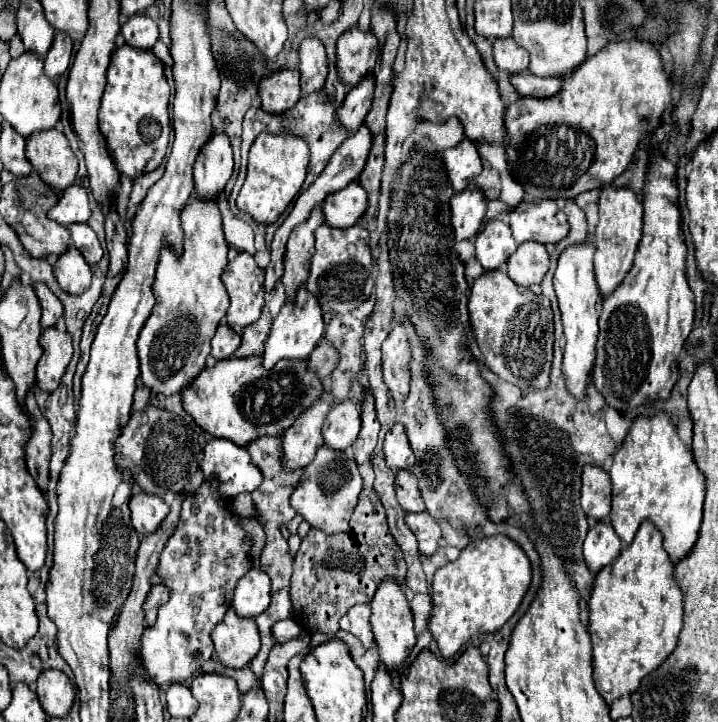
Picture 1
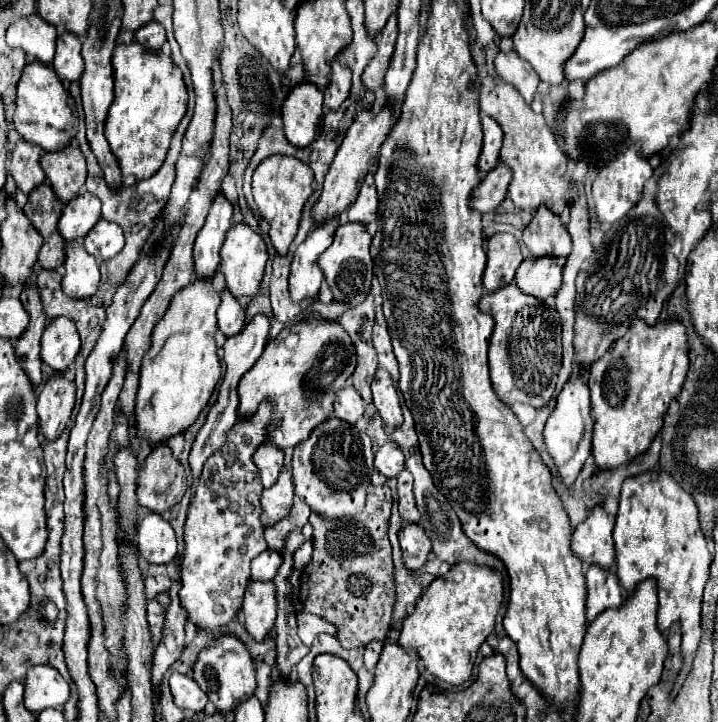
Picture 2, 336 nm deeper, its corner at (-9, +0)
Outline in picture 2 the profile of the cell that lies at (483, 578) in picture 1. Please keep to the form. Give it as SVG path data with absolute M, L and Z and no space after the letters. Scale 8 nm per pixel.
M457 562L445 576L435 578L417 600L415 612L403 622L399 644L417 652L423 666L447 684L461 684L471 676L479 646L495 628L495 616L503 600L503 574L469 562Z

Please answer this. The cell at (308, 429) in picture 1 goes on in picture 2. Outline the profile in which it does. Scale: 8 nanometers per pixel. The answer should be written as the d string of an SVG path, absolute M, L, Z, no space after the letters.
M283 468L279 480L271 488L263 490L263 496L261 496L261 508L263 508L261 520L263 520L263 524L271 526L277 520L285 518L289 514L291 504L293 504L293 496L295 496L295 488L293 488L291 470Z

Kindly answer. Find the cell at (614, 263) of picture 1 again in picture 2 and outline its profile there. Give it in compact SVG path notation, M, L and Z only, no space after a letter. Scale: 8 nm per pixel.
M637 144L629 146L623 154L619 154L615 160L605 164L597 172L597 178L593 182L593 202L595 202L597 218L603 224L615 224L617 220L625 218L627 212L633 208L633 204L637 204L637 200L641 200L643 186L653 176L651 164L645 158L641 158L637 154L637 150L639 150Z

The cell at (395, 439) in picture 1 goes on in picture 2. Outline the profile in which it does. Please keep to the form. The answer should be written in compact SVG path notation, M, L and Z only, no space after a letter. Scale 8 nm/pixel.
M389 440L377 450L375 468L387 478L395 478L401 470L405 470L405 454L401 452L397 442Z

